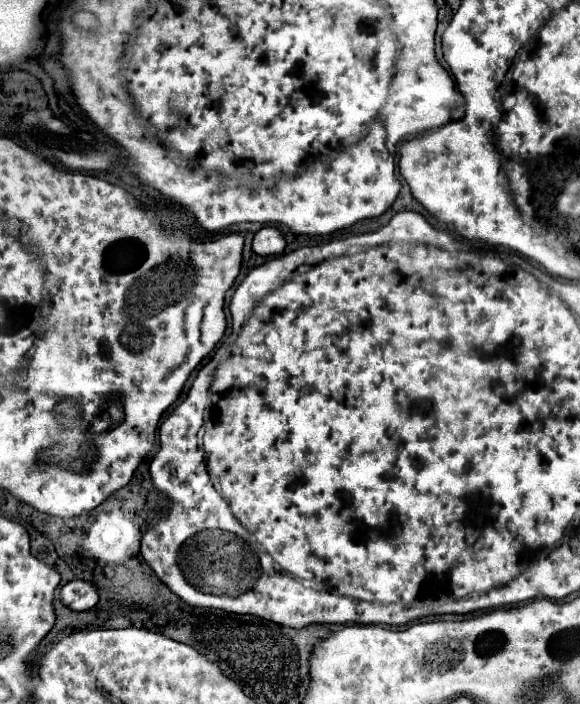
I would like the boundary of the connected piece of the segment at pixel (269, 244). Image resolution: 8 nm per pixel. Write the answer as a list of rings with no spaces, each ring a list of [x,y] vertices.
[[[262,228],[256,232],[254,240],[252,240],[252,250],[258,254],[258,256],[270,256],[270,254],[280,254],[284,250],[286,242],[284,242],[284,236],[280,230],[276,228]]]

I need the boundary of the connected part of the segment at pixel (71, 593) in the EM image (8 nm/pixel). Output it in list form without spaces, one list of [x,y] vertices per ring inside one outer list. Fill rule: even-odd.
[[[72,580],[72,582],[64,584],[60,596],[62,596],[62,602],[74,612],[92,610],[100,598],[96,586],[86,580]]]

